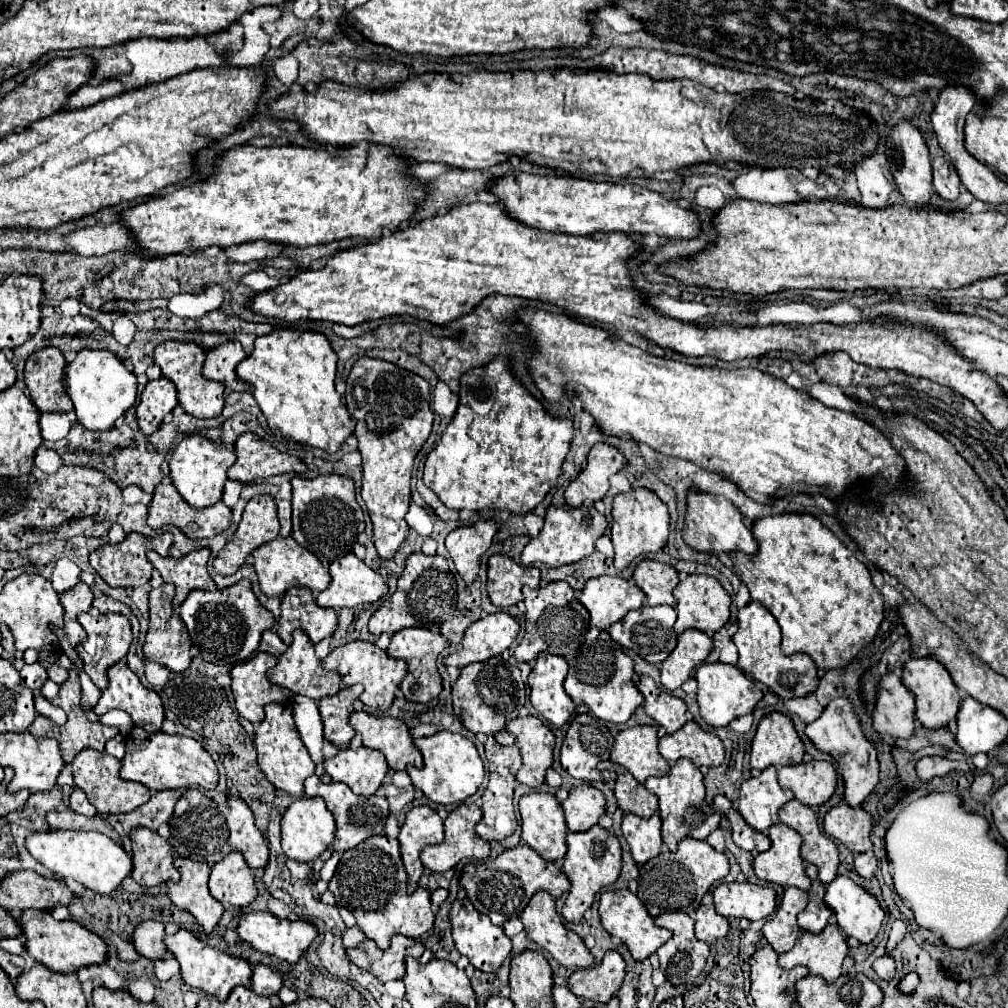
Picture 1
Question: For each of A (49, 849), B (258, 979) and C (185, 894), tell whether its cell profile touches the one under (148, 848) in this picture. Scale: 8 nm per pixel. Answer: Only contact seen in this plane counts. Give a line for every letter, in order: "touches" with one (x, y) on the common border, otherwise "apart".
A: touches (132, 862)
B: apart
C: touches (176, 870)

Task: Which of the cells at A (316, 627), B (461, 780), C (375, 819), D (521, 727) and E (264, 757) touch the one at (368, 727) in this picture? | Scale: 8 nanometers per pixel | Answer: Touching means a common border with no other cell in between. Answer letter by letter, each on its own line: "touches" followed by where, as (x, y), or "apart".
A: apart
B: touches (420, 754)
C: apart
D: apart
E: apart

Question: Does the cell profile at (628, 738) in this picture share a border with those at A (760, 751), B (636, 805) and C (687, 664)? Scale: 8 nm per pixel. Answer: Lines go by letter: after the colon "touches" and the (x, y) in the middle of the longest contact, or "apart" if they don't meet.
A: apart
B: touches (626, 770)
C: apart

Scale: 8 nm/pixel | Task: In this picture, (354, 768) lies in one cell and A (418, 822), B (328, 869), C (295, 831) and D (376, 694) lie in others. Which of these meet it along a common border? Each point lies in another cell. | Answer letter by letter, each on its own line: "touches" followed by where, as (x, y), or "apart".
A: apart
B: apart
C: apart
D: apart

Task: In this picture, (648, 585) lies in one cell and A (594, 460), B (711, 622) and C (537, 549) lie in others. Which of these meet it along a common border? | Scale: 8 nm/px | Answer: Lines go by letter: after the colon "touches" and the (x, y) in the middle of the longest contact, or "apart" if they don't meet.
A: apart
B: touches (674, 595)
C: apart

